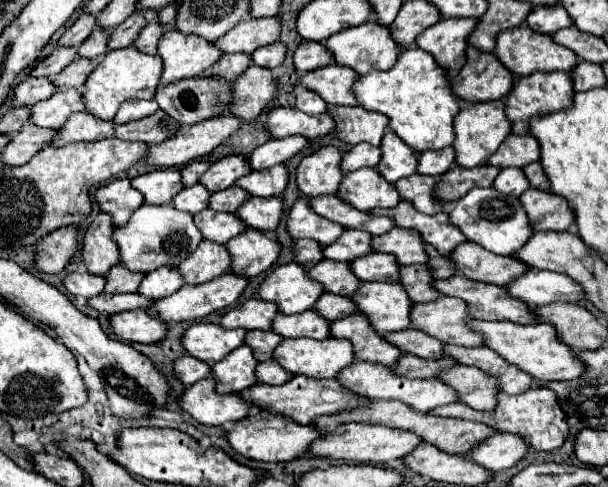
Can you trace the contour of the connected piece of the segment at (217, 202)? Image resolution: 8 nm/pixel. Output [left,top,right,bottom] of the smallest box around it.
[209,187,249,213]

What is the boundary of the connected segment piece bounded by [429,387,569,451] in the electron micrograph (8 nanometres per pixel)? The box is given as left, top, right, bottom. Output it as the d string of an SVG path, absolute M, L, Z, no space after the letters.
M531 387L525 393L517 393L517 395L497 393L497 407L493 411L473 411L473 409L467 409L467 405L449 403L443 407L435 407L429 413L439 415L439 417L481 421L497 433L513 433L513 435L523 437L529 443L529 447L535 451L555 451L563 445L565 437L569 435L565 413L559 409L559 403L555 403L555 393L551 393L551 389L547 387Z

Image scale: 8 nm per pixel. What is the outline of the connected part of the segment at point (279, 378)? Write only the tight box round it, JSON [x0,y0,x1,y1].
[255,359,291,385]

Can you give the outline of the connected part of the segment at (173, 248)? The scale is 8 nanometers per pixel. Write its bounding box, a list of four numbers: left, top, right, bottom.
[113,205,201,273]

